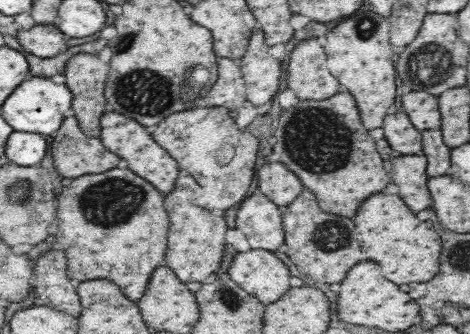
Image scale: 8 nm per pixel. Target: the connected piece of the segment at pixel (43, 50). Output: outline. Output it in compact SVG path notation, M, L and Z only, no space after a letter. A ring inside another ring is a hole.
M35 25L33 29L21 29L17 33L19 43L25 51L37 57L55 57L68 50L65 35L53 25Z

